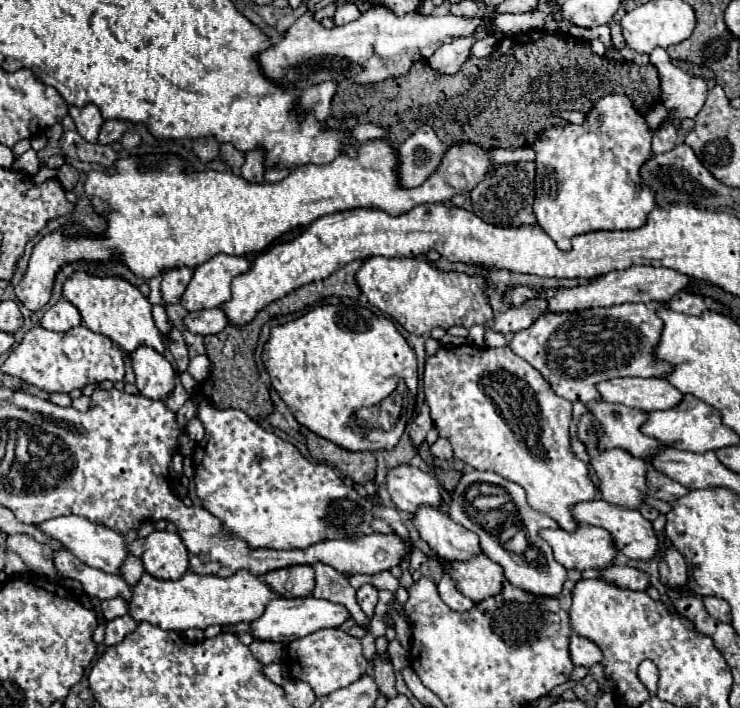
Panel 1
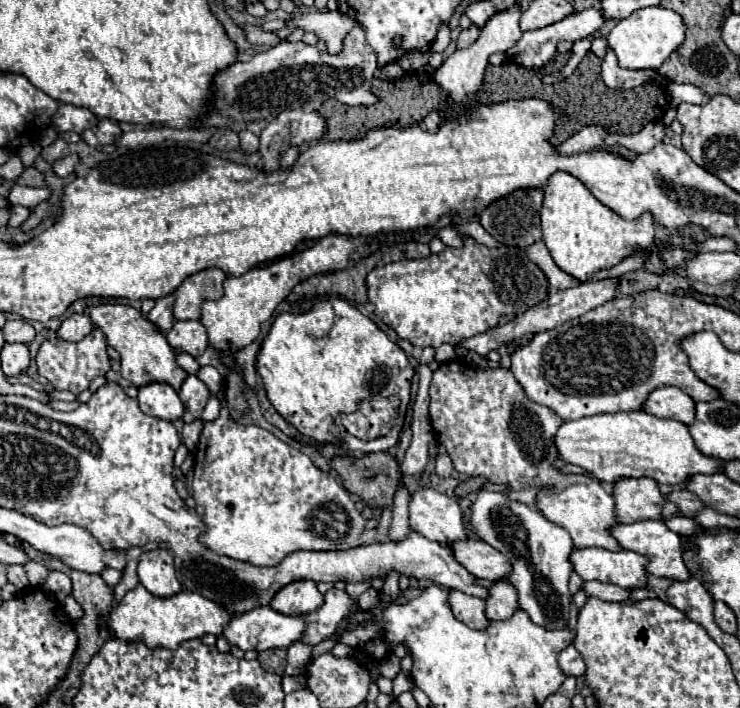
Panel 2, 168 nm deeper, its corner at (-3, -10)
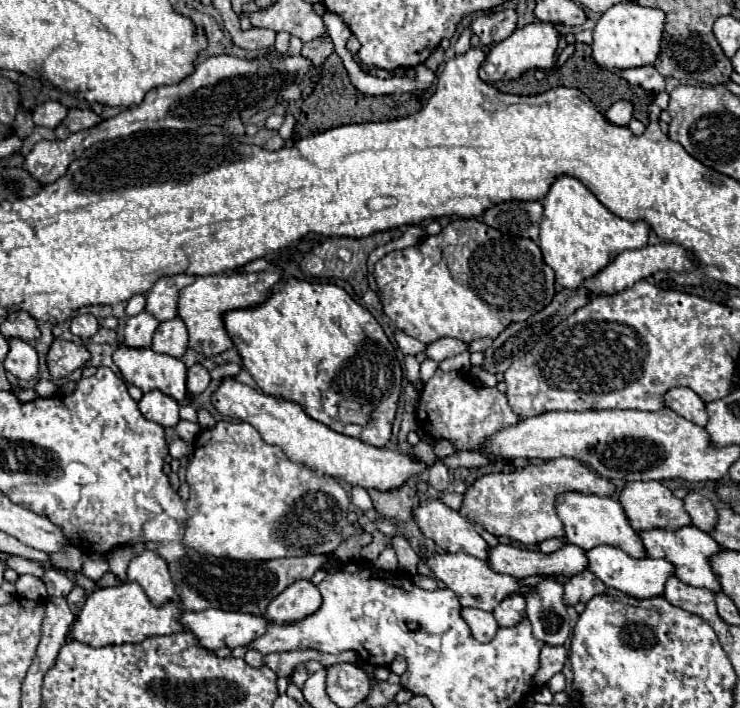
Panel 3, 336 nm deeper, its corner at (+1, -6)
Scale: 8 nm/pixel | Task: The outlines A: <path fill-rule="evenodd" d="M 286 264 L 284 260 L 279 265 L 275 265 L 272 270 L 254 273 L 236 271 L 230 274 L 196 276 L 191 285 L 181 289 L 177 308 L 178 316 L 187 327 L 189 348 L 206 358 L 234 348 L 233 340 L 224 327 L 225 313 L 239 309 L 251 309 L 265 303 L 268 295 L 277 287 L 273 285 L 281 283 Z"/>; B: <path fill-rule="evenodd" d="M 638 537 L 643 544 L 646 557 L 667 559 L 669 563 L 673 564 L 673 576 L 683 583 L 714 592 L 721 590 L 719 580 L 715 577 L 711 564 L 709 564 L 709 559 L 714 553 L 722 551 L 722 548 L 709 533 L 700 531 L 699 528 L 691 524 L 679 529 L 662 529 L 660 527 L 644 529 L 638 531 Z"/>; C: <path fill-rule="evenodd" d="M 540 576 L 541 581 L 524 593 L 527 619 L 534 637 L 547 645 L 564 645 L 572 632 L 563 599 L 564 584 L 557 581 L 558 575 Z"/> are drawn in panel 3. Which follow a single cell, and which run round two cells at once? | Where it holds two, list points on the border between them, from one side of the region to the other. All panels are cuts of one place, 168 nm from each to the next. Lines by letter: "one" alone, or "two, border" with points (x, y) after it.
A: one
B: one
C: one

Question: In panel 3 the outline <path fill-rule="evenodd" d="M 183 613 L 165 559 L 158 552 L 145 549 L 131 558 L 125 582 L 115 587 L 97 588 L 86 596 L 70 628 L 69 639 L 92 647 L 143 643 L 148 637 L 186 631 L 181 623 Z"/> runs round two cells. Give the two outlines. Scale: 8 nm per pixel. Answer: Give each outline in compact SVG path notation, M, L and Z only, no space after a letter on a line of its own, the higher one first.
M145 549L132 557L128 566L127 581L139 583L155 606L178 600L167 563L158 552Z
M125 580L115 587L97 588L86 596L86 601L70 628L69 639L92 647L143 643L148 637L174 635L186 631L185 625L181 623L183 613L180 600L155 606L139 583Z

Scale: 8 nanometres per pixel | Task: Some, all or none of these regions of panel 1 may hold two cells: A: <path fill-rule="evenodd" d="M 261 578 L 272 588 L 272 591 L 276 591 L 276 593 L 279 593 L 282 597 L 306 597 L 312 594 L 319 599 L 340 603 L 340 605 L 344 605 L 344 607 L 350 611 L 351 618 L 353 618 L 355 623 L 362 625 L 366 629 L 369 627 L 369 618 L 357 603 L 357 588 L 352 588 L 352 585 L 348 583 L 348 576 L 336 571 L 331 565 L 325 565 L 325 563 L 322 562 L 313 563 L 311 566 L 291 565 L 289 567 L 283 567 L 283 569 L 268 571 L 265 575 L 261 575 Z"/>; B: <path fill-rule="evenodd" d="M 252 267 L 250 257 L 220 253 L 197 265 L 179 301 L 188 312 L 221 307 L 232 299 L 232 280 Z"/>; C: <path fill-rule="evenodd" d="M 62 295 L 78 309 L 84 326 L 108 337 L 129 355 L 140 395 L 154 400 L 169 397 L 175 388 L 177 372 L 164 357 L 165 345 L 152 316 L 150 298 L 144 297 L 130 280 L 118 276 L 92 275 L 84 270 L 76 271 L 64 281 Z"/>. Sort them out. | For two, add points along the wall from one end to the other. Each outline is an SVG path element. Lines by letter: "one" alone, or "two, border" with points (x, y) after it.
A: two, border (311, 565), (314, 572), (314, 586), (311, 593)
B: one
C: two, border (128, 354), (140, 344), (148, 344), (162, 354)

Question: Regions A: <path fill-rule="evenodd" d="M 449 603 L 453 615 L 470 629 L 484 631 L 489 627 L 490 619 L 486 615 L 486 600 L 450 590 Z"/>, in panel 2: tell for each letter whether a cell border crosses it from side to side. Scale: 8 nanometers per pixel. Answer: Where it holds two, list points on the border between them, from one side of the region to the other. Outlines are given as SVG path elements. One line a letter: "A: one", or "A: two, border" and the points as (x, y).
A: one

